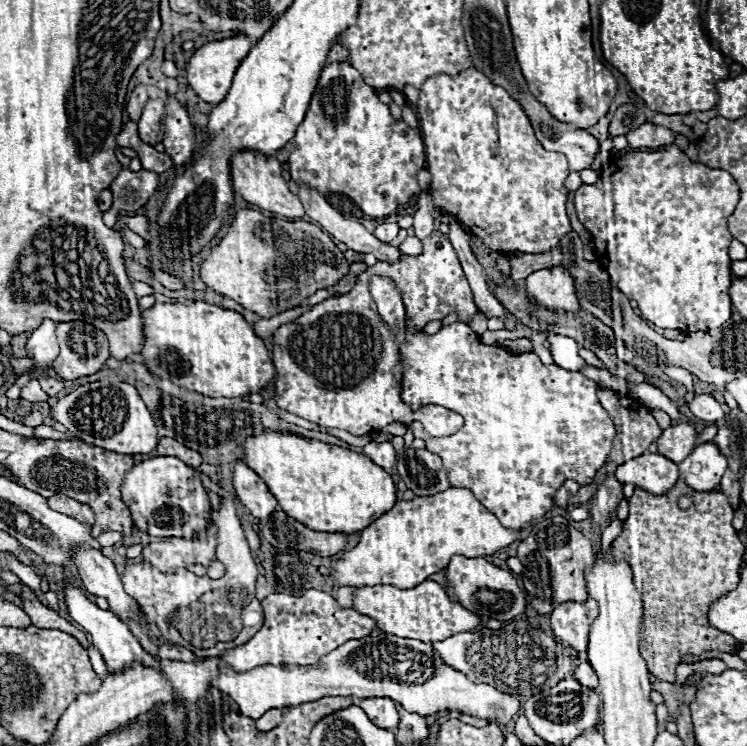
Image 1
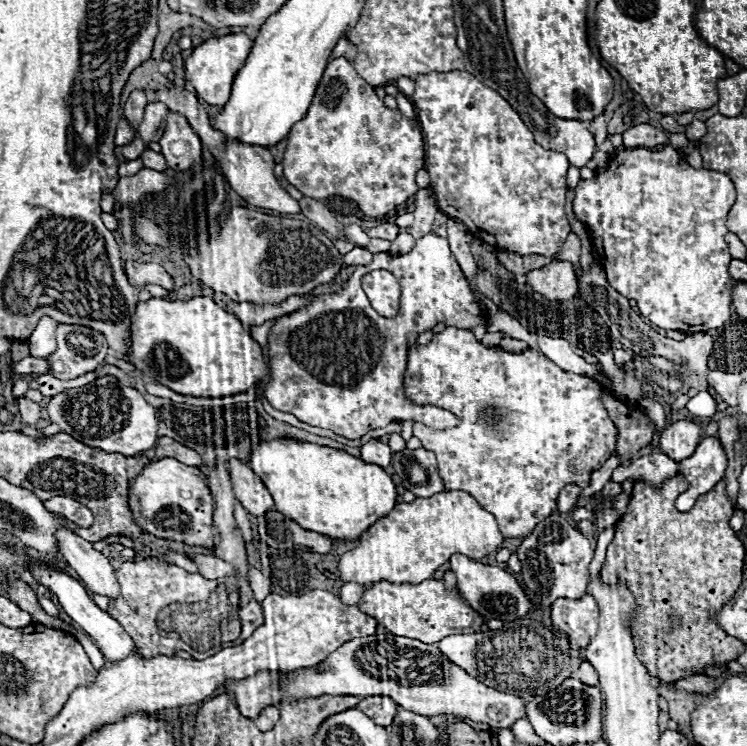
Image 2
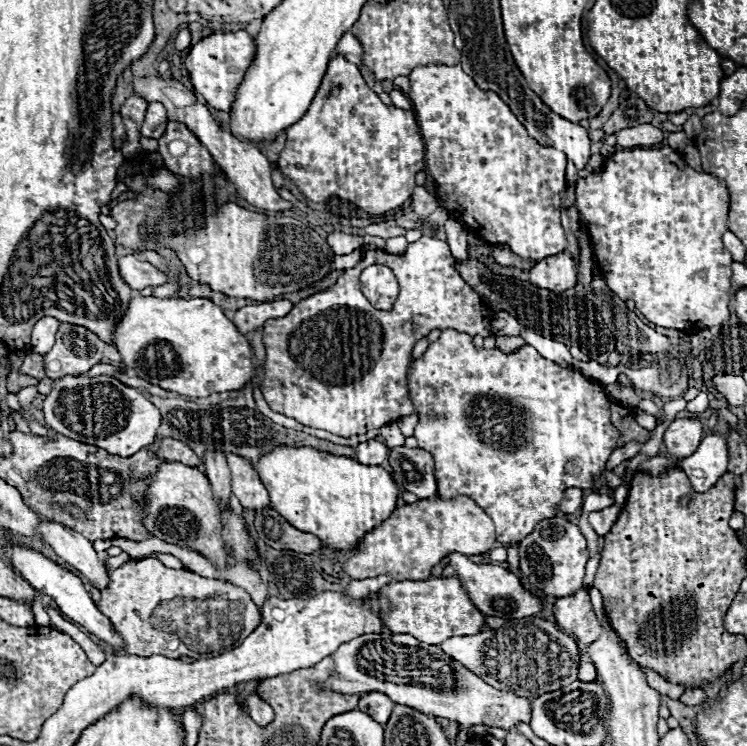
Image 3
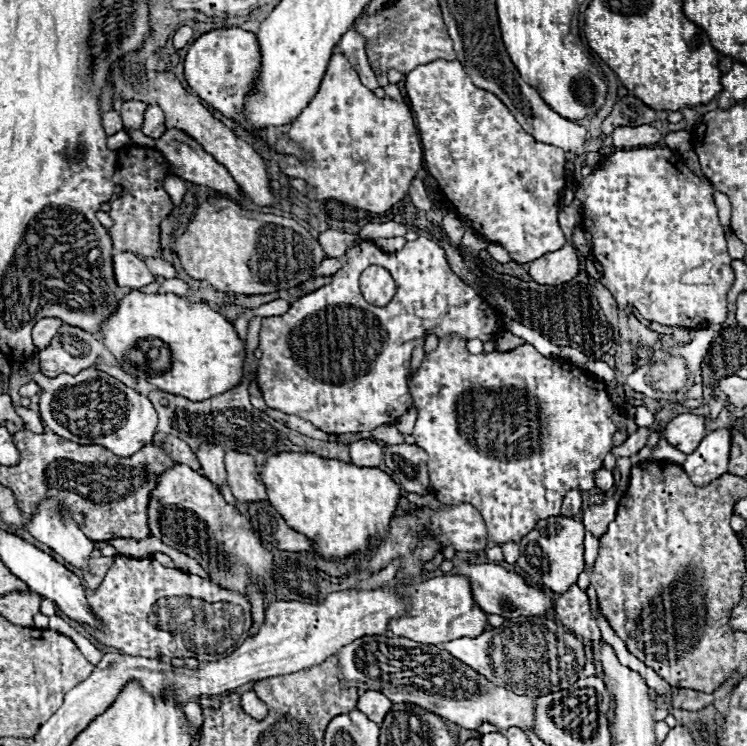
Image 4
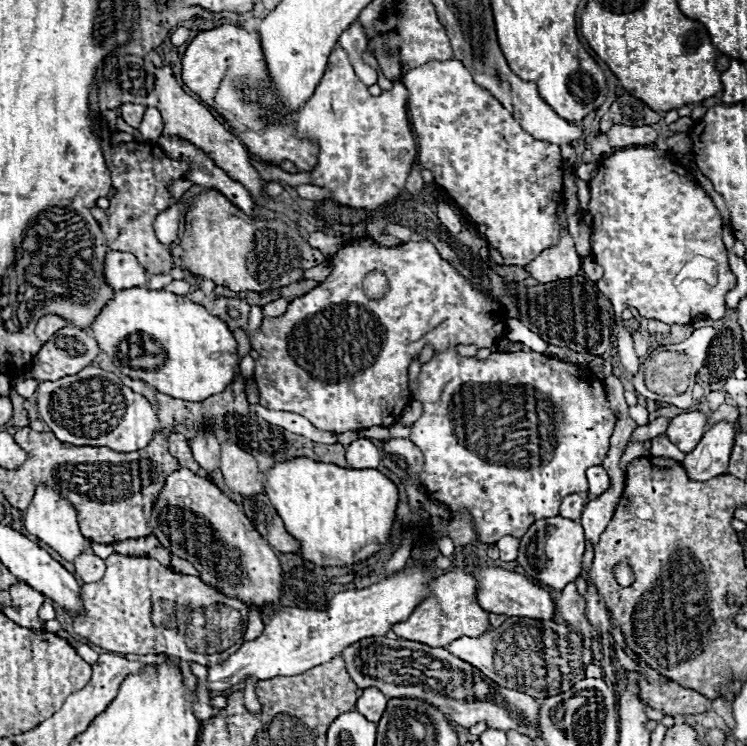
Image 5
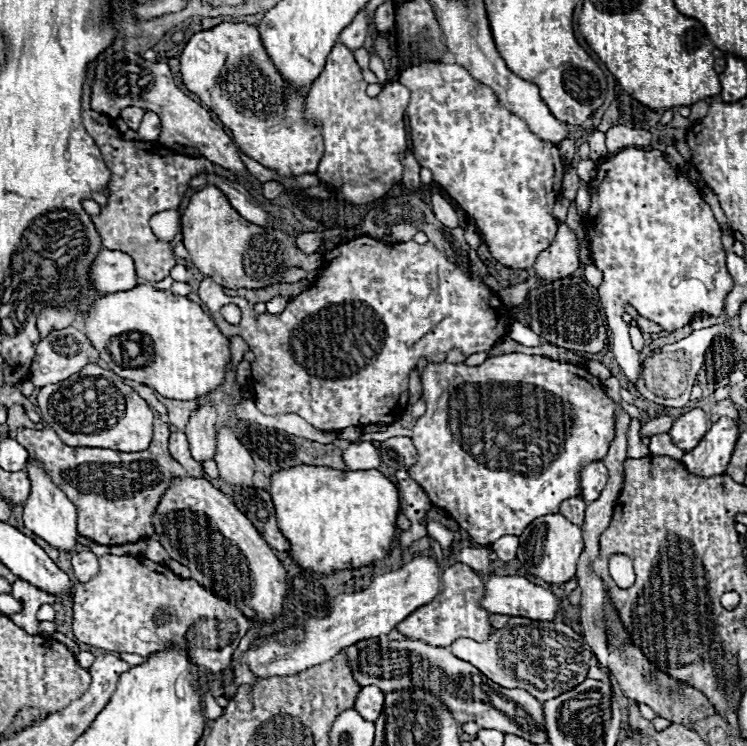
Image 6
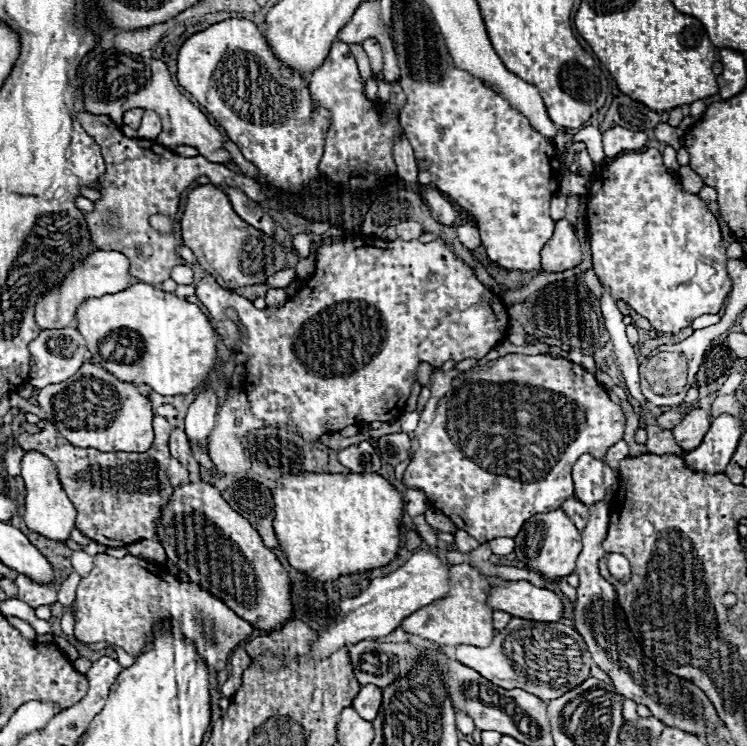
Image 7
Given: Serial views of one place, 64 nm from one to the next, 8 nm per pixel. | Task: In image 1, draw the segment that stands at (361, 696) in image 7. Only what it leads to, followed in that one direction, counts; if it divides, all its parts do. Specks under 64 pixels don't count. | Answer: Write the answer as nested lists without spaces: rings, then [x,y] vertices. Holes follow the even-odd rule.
[[[364,698],[364,700],[360,700],[360,708],[380,728],[392,730],[400,722],[398,710],[390,698]]]

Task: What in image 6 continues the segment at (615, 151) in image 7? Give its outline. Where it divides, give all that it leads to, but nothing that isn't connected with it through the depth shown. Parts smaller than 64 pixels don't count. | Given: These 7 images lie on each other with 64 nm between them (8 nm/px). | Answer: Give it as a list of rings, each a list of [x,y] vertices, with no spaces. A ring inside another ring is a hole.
[[[612,126],[606,132],[606,146],[612,154],[624,150],[624,148],[642,148],[652,142],[652,132],[650,130],[636,130],[628,126]]]

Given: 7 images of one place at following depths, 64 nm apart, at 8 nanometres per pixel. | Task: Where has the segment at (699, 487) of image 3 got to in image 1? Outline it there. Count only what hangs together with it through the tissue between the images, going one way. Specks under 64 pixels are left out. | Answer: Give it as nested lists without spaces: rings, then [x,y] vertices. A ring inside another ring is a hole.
[[[706,442],[696,446],[692,454],[678,464],[678,468],[690,488],[696,492],[712,492],[726,472],[726,460],[712,442]]]

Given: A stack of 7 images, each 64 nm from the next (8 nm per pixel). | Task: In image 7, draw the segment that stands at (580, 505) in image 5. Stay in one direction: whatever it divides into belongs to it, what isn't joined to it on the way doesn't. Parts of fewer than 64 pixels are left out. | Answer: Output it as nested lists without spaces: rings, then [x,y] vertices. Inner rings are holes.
[[[568,498],[564,504],[562,504],[562,510],[566,512],[566,516],[576,524],[578,530],[582,530],[588,522],[588,508],[576,500],[576,498]]]

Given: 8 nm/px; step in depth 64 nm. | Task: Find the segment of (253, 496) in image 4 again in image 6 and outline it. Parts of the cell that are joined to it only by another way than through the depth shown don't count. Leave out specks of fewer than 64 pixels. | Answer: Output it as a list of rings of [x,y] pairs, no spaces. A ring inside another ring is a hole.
[[[228,426],[218,432],[218,448],[214,460],[218,464],[220,478],[226,484],[238,488],[254,488],[252,476],[256,472],[256,464],[252,454],[240,444],[240,440],[236,440]]]

